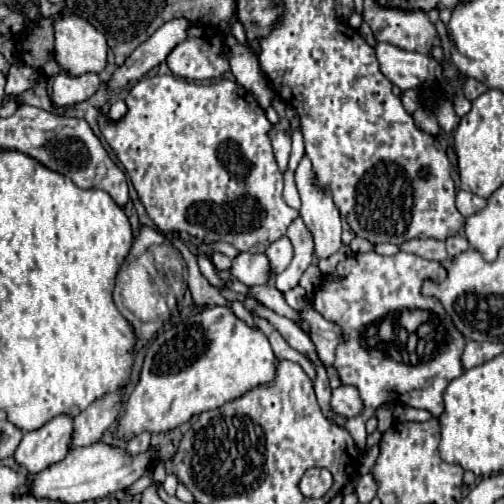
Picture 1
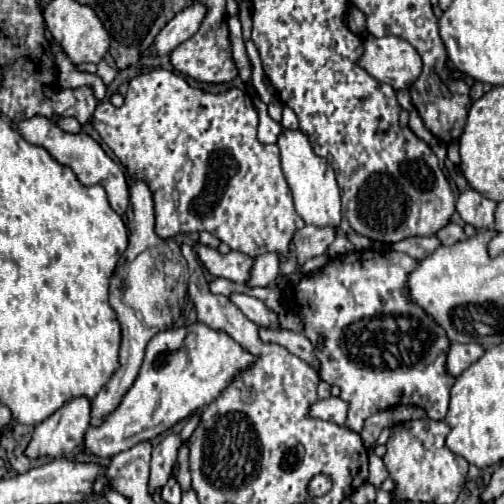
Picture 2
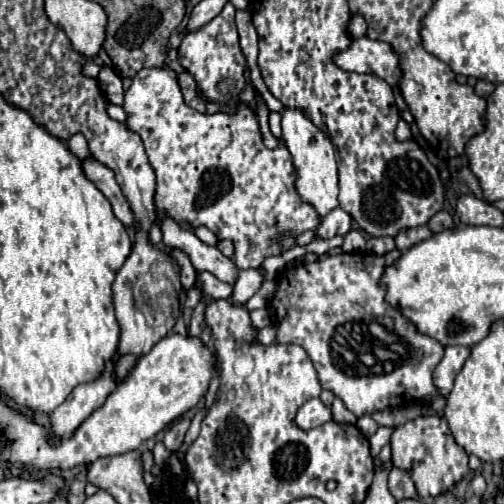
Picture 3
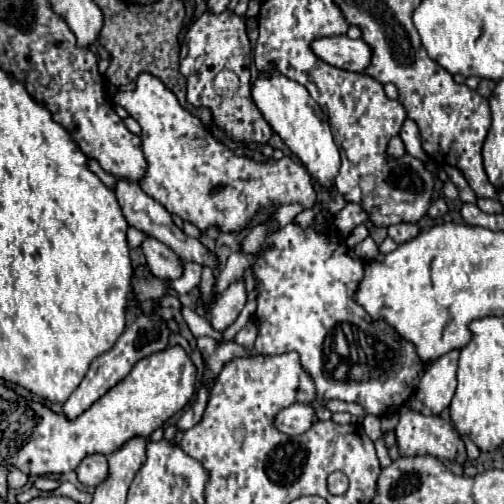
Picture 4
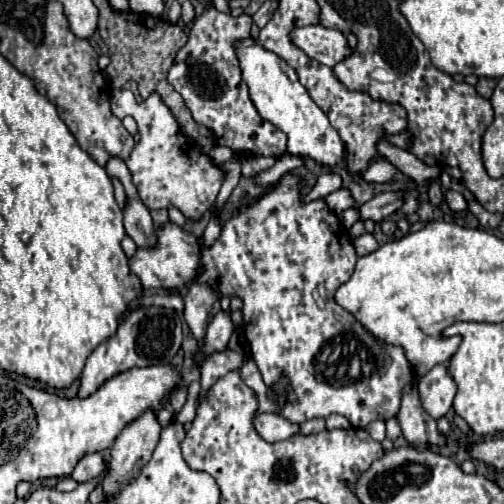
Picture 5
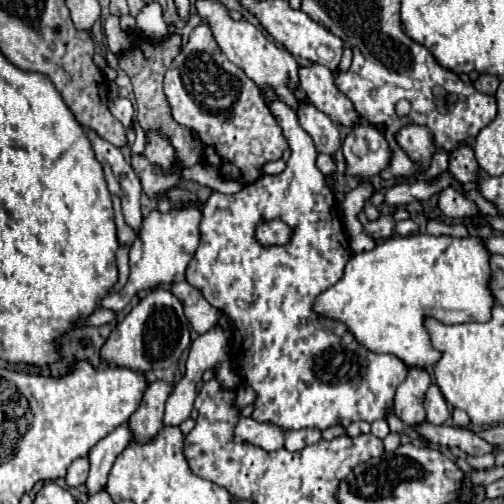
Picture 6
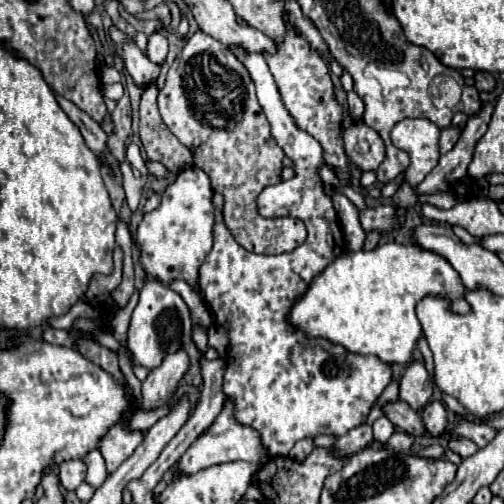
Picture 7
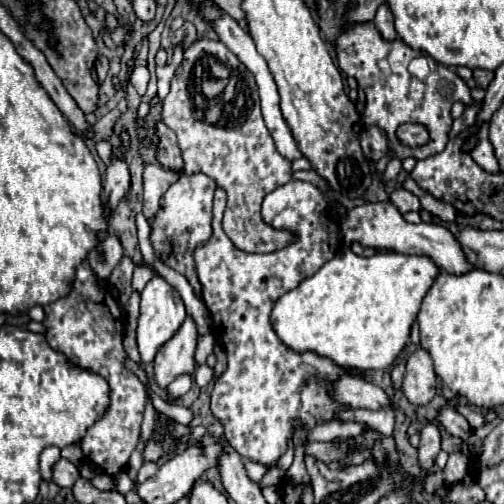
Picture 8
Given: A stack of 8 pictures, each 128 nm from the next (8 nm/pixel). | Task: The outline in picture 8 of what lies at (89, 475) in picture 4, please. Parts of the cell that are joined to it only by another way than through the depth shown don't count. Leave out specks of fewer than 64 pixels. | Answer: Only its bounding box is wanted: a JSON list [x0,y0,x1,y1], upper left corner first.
[54,458,80,488]

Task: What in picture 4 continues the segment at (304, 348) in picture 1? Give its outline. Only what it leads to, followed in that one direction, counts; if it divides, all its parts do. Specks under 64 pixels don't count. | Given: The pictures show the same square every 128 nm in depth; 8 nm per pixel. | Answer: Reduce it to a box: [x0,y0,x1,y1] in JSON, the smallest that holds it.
[170,262,202,294]

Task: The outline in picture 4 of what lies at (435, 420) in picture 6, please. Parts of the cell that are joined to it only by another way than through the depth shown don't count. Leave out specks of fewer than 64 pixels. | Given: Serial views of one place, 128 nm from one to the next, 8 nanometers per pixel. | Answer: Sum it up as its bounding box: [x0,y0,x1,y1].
[408,350,460,416]

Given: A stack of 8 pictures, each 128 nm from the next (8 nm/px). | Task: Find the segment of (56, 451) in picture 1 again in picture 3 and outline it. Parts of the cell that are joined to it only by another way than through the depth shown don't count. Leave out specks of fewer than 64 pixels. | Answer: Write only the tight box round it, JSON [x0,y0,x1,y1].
[52,360,116,438]

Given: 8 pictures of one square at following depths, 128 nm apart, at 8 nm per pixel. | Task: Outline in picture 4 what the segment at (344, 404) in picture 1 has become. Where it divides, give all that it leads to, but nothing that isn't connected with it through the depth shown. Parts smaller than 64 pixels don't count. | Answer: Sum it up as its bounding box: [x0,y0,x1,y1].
[276,404,316,434]

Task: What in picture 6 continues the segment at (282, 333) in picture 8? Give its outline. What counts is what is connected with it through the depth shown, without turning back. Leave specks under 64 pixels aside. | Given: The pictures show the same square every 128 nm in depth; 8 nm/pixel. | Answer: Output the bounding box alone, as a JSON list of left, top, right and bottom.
[314,236,496,368]

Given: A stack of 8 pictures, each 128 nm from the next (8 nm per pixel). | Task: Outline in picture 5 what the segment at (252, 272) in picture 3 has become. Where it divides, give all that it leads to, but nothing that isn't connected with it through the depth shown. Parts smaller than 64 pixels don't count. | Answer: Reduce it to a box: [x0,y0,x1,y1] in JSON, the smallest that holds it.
[200,310,234,358]

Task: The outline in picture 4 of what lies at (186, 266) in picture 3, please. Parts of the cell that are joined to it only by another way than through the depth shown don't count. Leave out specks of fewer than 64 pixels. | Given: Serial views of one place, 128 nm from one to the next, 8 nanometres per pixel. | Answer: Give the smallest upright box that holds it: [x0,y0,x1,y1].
[142,236,180,280]

